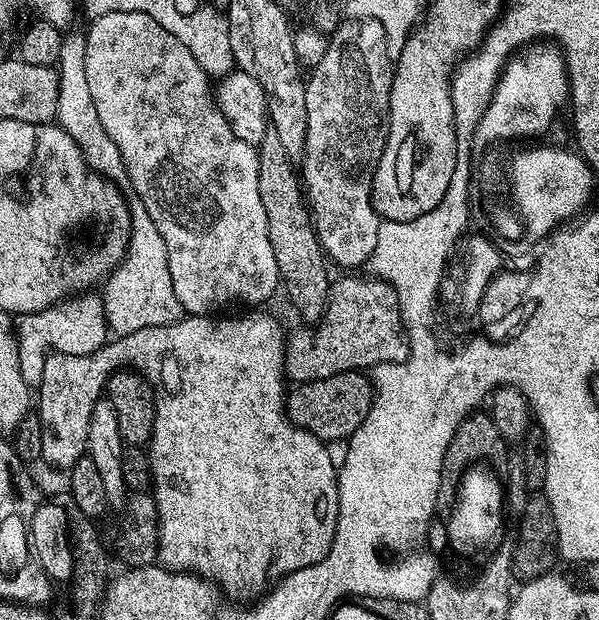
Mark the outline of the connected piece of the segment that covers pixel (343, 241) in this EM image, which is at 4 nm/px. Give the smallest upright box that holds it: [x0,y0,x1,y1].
[299,17,394,271]

